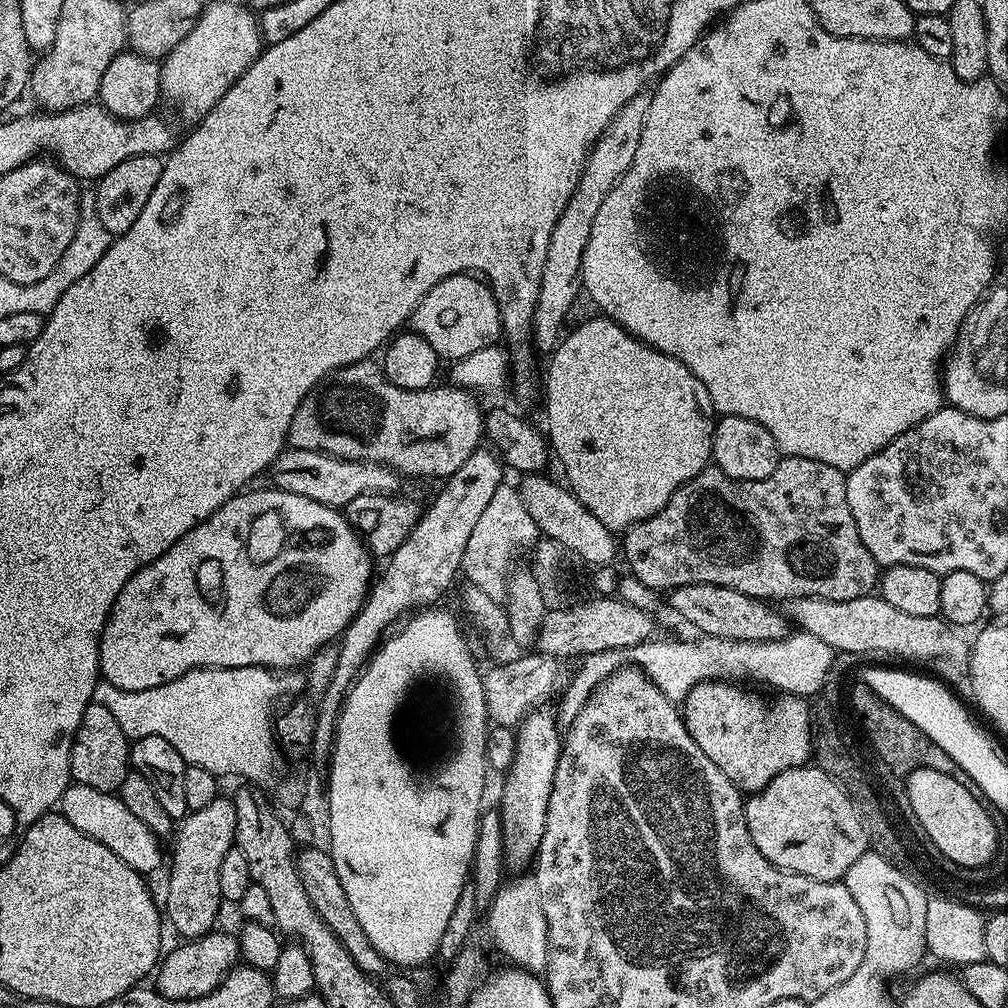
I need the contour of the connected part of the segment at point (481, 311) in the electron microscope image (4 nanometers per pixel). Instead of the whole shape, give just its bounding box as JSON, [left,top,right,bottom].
[410,274,502,362]

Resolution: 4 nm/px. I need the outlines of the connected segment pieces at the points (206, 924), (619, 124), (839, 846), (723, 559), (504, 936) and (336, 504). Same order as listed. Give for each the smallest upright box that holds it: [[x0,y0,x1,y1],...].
[[162,794,236,941],[532,92,652,354],[744,766,869,882],[622,456,878,602],[486,874,548,974],[270,447,402,509]]

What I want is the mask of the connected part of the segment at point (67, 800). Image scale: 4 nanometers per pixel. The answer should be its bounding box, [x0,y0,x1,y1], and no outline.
[58,782,165,873]

